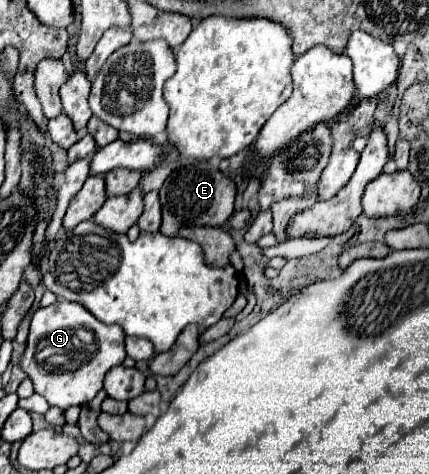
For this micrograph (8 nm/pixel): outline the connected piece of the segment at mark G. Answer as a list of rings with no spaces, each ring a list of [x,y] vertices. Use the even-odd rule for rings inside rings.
[[[58,301],[34,313],[20,365],[32,379],[36,393],[46,397],[50,405],[66,411],[72,405],[84,405],[94,399],[102,389],[106,371],[124,361],[124,337],[122,327],[98,323],[80,303]]]

